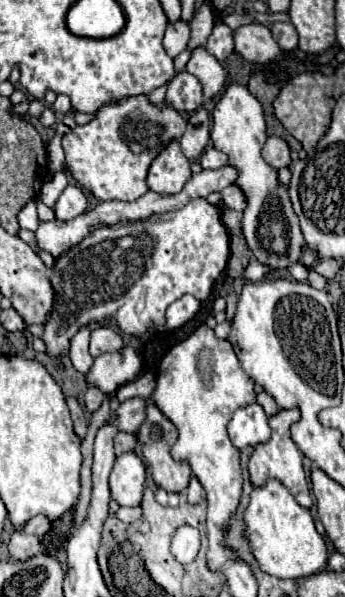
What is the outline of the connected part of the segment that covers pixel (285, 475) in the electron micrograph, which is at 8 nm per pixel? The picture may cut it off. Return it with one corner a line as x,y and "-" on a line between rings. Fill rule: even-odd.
281,410
279,414
269,418
269,426
273,430
271,440
267,444
259,444
255,446
251,458
249,458
249,474
251,474
251,484
253,486
263,486
269,480
279,480
289,492
291,496
297,500
299,506
303,508
311,508
311,494
309,494
309,484
305,478
305,470
303,470
303,454
299,452
299,448
295,448
295,442
291,440
291,426
301,418
299,410

